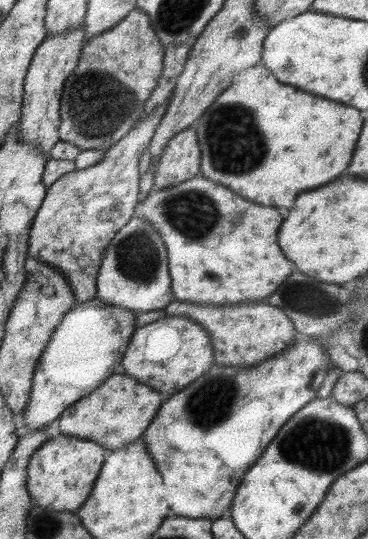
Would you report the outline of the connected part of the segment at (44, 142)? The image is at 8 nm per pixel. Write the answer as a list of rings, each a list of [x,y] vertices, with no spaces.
[[[86,28],[67,30],[62,34],[46,37],[39,46],[26,76],[23,116],[21,120],[21,141],[41,147],[51,158],[51,149],[60,141],[62,125],[61,105],[65,85],[71,73],[79,66],[85,45]]]

